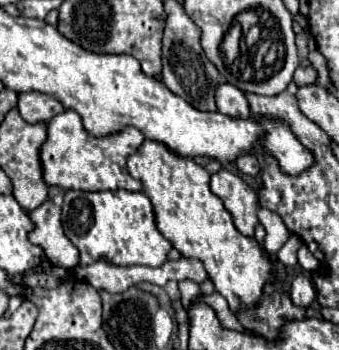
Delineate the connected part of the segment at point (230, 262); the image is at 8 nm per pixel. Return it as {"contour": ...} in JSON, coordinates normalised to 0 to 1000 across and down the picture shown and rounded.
{"contour":[[[431,397],[378,443],[378,494],[419,517],[419,546],[442,563],[472,666],[543,729],[602,751],[637,831],[667,849],[678,883],[732,883],[767,849],[767,814],[791,803],[791,723],[749,677],[720,677],[684,637],[684,614],[655,569],[619,546],[619,494],[555,449],[519,443],[484,409]]]}

